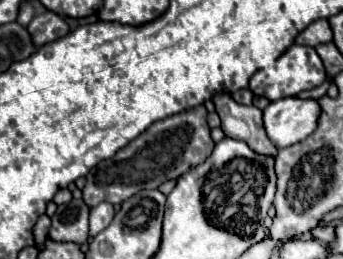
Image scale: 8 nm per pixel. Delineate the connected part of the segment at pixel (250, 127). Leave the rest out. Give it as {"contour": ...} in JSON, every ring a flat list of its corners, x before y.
{"contour":[[228,91,212,95,216,113,224,121,221,129,226,137,240,139,250,145,252,151,266,157,276,157,278,149,268,139,263,125,263,112,254,105,240,105]]}

